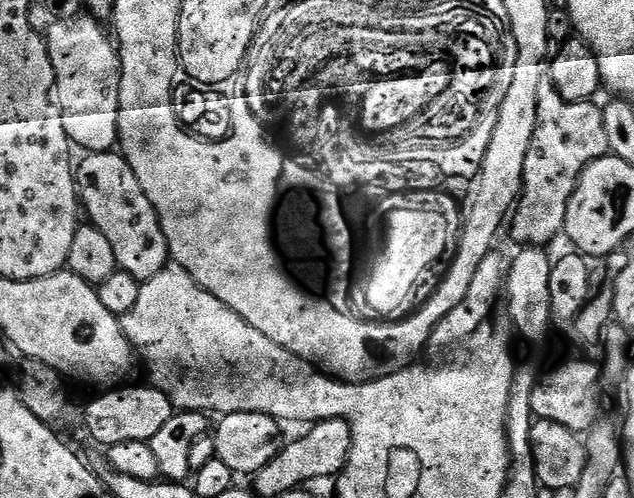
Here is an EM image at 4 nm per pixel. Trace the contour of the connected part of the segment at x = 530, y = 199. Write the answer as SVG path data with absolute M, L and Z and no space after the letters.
M549 77L545 78L543 85L539 85L539 109L535 133L531 137L529 146L529 162L521 182L521 198L517 200L511 215L513 239L517 245L544 248L549 245L545 243L551 242L556 235L560 236L565 229L567 205L575 193L575 185L583 169L587 169L591 161L602 159L604 155L610 154L607 132L604 129L604 113L602 108L598 105L596 107L595 104L596 102L593 101L572 103L564 100Z

